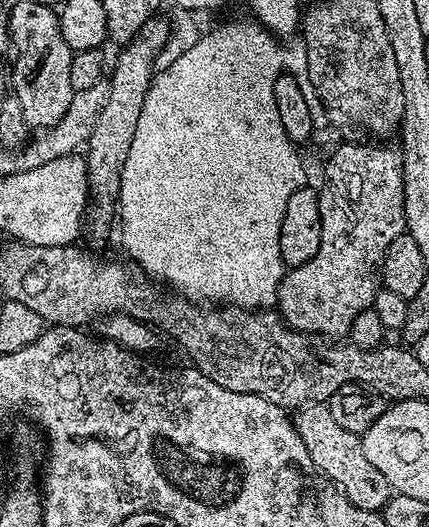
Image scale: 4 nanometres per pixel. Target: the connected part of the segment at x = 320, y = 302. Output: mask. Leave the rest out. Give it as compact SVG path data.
M343 141L341 143L342 146L338 146L334 150L334 155L331 156L330 159L326 162L326 179L323 180L322 186L320 185L320 189L318 190L318 198L319 198L319 214L320 214L320 228L322 231L320 232L320 240L322 243L320 244L319 251L316 252L316 256L312 257L308 260L307 263L300 264L299 267L294 269L287 269L285 273L282 275L282 283L280 284L280 288L278 289L278 305L276 307L279 314L282 315L282 319L286 321L286 325L291 326L294 330L298 330L301 334L317 334L327 340L338 340L341 336L349 335L350 329L352 328L352 322L356 320L358 316L360 316L360 312L364 312L365 310L371 309L374 304L374 297L378 295L378 291L380 289L380 275L382 272L382 261L384 260L384 256L388 252L388 244L392 240L396 240L396 236L400 236L406 230L406 217L404 216L404 176L402 175L402 151L401 149L395 148L394 150L390 146L390 144L371 144L370 142L347 142Z

